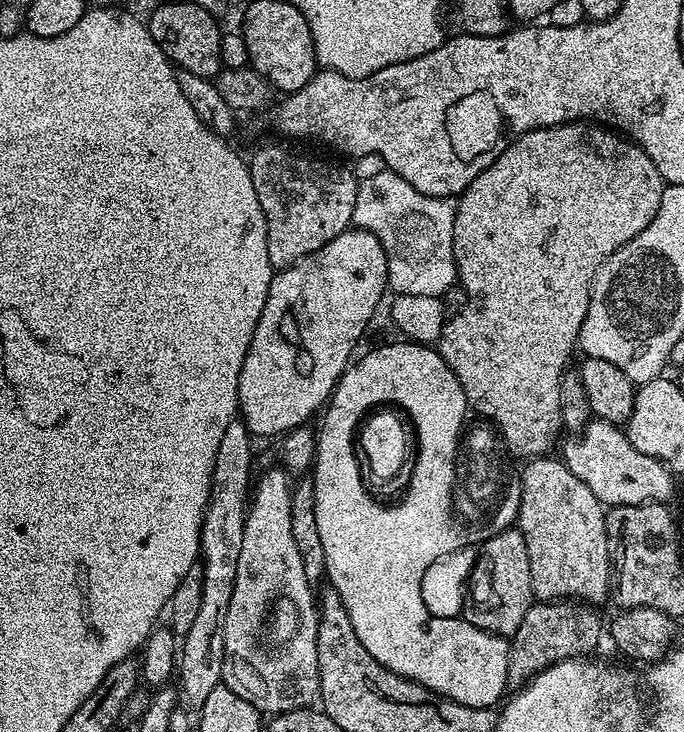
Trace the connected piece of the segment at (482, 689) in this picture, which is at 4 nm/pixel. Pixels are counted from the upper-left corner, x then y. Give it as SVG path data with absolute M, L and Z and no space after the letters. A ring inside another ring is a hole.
M415 342L400 343L404 344L384 344L366 353L360 361L357 359L349 363L322 412L324 421L316 436L316 458L310 479L314 486L318 538L322 538L322 550L326 554L326 580L330 587L338 590L342 606L346 606L350 626L354 626L354 634L358 634L358 642L362 642L362 646L366 646L366 650L382 662L382 666L426 686L446 700L462 706L492 708L505 699L504 688L509 687L509 641L493 632L475 628L463 618L432 616L420 593L426 568L437 560L439 552L446 552L445 546L452 541L448 538L447 503L450 449L462 440L460 427L464 424L464 415L469 415L470 405L458 378L446 366L439 351ZM384 399L408 404L408 408L412 408L412 416L416 416L416 424L420 424L420 468L416 468L412 496L402 498L397 504L385 504L361 490L360 480L356 480L356 464L352 464L352 444L348 444L356 415L367 404L372 404L372 400Z

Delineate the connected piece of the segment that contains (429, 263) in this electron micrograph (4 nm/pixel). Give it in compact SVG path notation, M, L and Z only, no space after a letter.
M384 171L374 178L359 181L352 224L359 231L374 234L388 255L387 287L393 293L426 294L443 297L450 285L457 283L454 262L454 218L456 205L443 196L427 196L398 174Z

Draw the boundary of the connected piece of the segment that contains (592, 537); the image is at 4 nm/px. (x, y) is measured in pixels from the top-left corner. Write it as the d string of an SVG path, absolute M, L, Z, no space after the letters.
M532 458L524 472L519 473L520 521L518 527L526 538L526 554L530 558L532 594L540 602L587 602L600 606L610 596L610 577L614 568L610 563L610 541L606 523L606 508L600 499L564 465L563 459Z

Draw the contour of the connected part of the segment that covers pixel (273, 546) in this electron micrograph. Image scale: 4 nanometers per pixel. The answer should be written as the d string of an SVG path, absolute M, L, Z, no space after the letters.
M283 467L272 468L260 481L254 484L250 496L248 514L244 517L242 530L242 554L238 554L238 578L234 578L234 594L230 598L230 610L226 610L226 626L224 627L224 685L238 698L246 698L250 706L254 706L262 714L279 714L307 708L317 703L320 694L320 671L318 670L318 650L316 649L316 621L318 619L318 600L314 588L302 570L302 554L298 554L298 544L294 542L294 534L290 531L290 502L293 485L288 484L289 473Z

